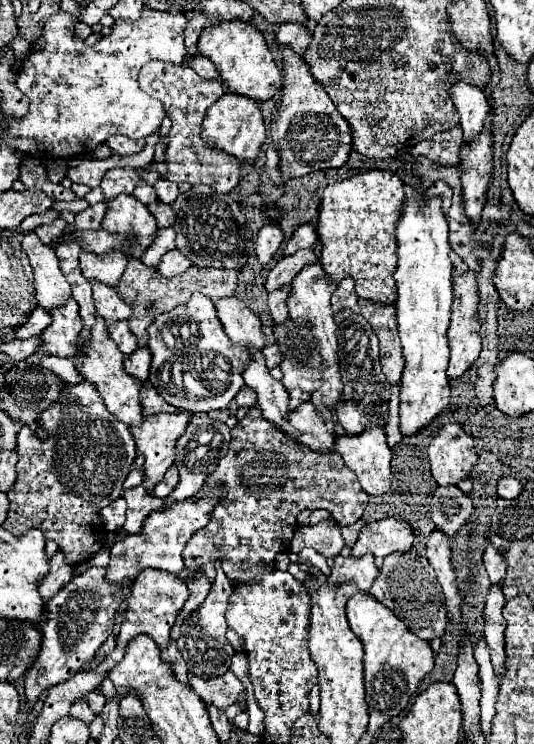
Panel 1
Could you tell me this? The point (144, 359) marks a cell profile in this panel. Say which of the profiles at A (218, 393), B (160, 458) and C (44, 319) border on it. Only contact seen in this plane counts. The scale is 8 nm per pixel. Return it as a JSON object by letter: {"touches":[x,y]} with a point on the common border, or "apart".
{"A":{"touches":[150,362]},"B":"apart","C":"apart"}

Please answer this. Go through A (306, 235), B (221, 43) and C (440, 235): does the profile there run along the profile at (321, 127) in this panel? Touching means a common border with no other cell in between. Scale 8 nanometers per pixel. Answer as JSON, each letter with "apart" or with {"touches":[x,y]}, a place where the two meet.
{"A":"apart","B":{"touches":[281,79]},"C":"apart"}

